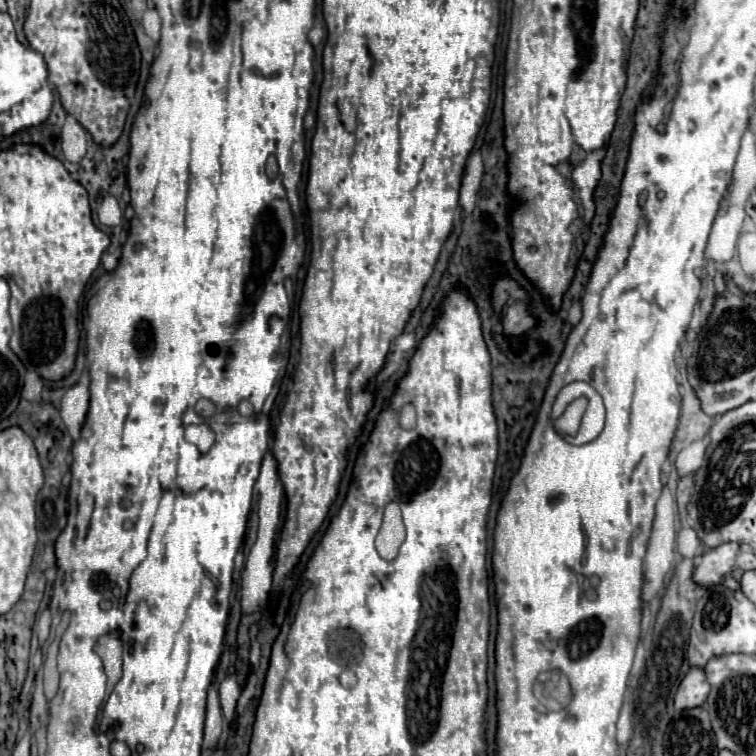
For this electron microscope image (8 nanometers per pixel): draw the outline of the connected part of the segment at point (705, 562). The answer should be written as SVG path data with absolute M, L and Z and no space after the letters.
M719 544L717 548L707 550L701 558L699 564L695 566L693 572L693 582L697 586L709 588L713 584L719 584L723 580L723 576L731 574L733 566L735 566L735 558L741 552L739 544Z

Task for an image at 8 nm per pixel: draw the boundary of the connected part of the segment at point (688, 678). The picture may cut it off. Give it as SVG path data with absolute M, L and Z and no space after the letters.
M691 668L681 680L675 694L675 710L687 710L703 706L709 696L709 684L701 668Z

